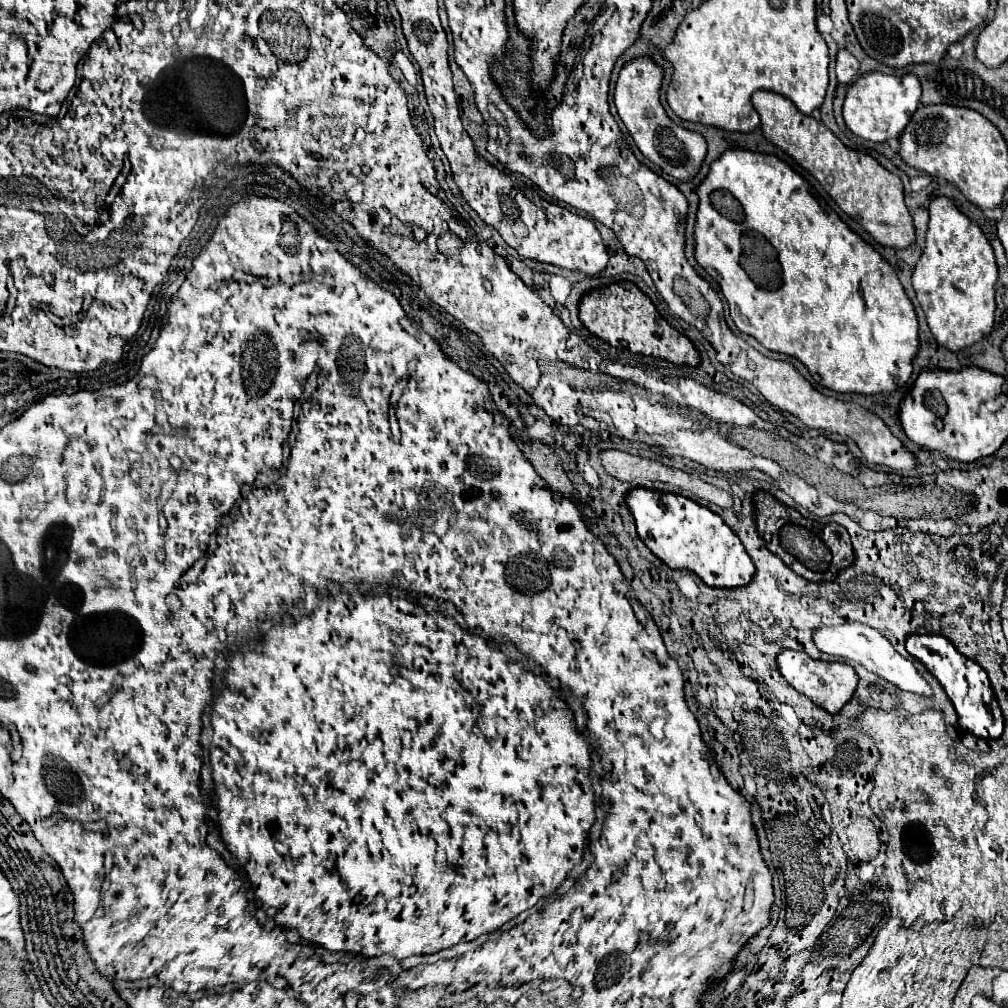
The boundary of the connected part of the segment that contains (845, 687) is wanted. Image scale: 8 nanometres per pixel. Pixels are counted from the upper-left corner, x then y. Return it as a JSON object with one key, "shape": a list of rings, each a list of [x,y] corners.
{"shape":[[[783,651],[779,657],[777,657],[777,665],[779,665],[779,671],[781,675],[787,679],[789,685],[793,685],[799,693],[807,695],[815,705],[823,707],[827,713],[839,713],[841,707],[853,697],[855,689],[857,689],[857,673],[851,665],[845,665],[845,663],[827,663],[827,661],[817,661],[817,659],[811,659],[807,657],[805,653],[799,653],[799,651]]]}

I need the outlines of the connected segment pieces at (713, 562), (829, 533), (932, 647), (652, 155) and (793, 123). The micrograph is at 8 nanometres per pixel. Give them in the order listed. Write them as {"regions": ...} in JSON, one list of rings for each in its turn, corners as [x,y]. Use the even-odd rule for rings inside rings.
{"regions":[[[[653,489],[629,491],[627,507],[635,517],[637,533],[643,543],[671,569],[687,569],[709,587],[735,589],[751,583],[755,565],[745,553],[739,537],[717,513],[683,495]]],[[[759,491],[755,493],[757,505],[757,531],[763,537],[765,545],[787,563],[797,575],[809,581],[835,581],[837,575],[853,563],[853,547],[845,527],[837,523],[819,523],[805,519],[799,511],[785,507],[773,495]]],[[[911,635],[907,639],[907,651],[915,659],[919,659],[945,689],[959,715],[959,725],[965,731],[981,739],[999,739],[1003,735],[1003,713],[983,667],[979,667],[973,659],[961,655],[953,647],[953,643],[949,643],[949,639],[941,635]]],[[[639,57],[639,59],[629,61],[619,73],[619,81],[617,81],[615,95],[613,95],[615,107],[617,107],[621,121],[627,127],[629,135],[633,137],[637,149],[649,161],[653,161],[657,167],[661,167],[667,175],[671,175],[679,181],[689,181],[701,171],[701,165],[707,155],[707,143],[699,133],[687,131],[667,117],[667,113],[659,101],[661,81],[663,81],[663,71],[661,71],[661,67],[657,67],[653,63],[653,59]]],[[[755,91],[751,103],[761,117],[765,139],[783,149],[797,165],[811,173],[837,207],[855,219],[879,245],[903,249],[915,241],[913,219],[903,201],[901,179],[881,167],[871,155],[845,147],[821,121],[799,113],[787,97],[771,91]]]]}

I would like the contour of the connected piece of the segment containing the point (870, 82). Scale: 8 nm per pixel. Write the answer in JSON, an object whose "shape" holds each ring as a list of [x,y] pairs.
{"shape":[[[867,73],[849,85],[843,103],[843,119],[847,129],[867,141],[883,143],[891,137],[899,137],[915,113],[921,97],[921,85],[915,75],[885,75],[885,73]]]}

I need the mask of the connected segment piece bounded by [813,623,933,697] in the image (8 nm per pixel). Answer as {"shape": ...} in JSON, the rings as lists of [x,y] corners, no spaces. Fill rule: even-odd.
{"shape":[[[847,623],[847,625],[839,625],[839,627],[821,627],[815,631],[815,645],[827,653],[827,655],[835,655],[835,657],[843,657],[849,661],[855,661],[863,667],[867,667],[867,671],[883,677],[885,681],[893,683],[895,687],[899,687],[901,691],[909,691],[909,693],[917,693],[921,697],[933,697],[933,691],[929,687],[929,683],[919,675],[919,671],[915,669],[915,665],[901,657],[893,645],[875,629],[863,625],[863,623]]]}

